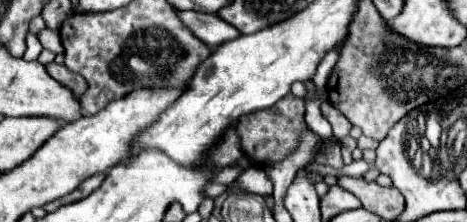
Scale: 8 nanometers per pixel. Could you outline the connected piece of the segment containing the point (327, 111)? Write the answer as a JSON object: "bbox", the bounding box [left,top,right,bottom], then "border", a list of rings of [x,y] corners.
{"bbox":[321,101,352,141],"border":[[[328,101],[322,103],[321,111],[323,116],[331,124],[334,136],[338,141],[343,141],[343,139],[349,135],[352,124]]]}

